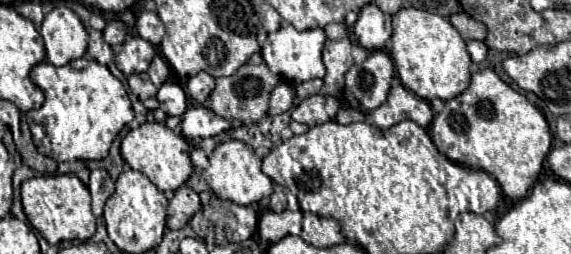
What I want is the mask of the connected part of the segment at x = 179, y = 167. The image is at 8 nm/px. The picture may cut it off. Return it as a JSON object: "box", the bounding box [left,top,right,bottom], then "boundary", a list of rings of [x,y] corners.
{"box":[121,122,193,192],"boundary":[[[145,122],[139,128],[131,130],[121,142],[121,156],[133,168],[143,172],[161,192],[173,192],[187,182],[193,172],[193,164],[189,158],[189,144],[183,136],[175,134],[161,122]]]}

